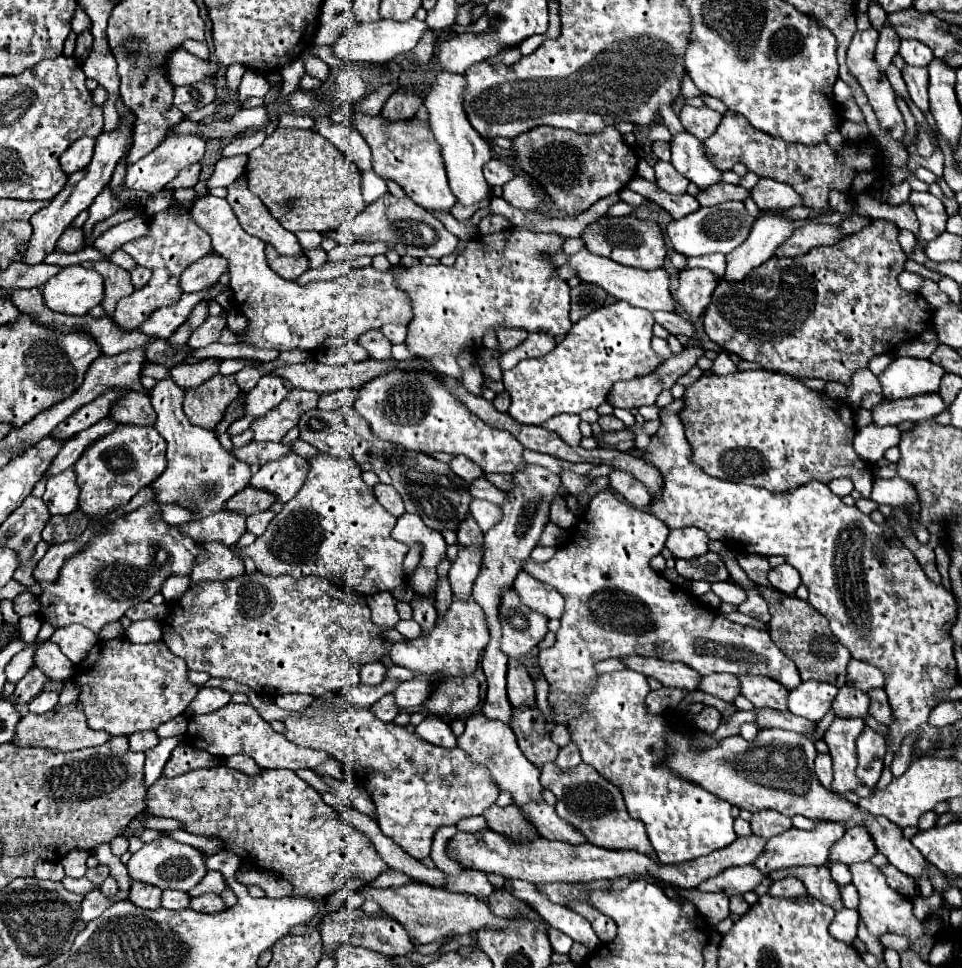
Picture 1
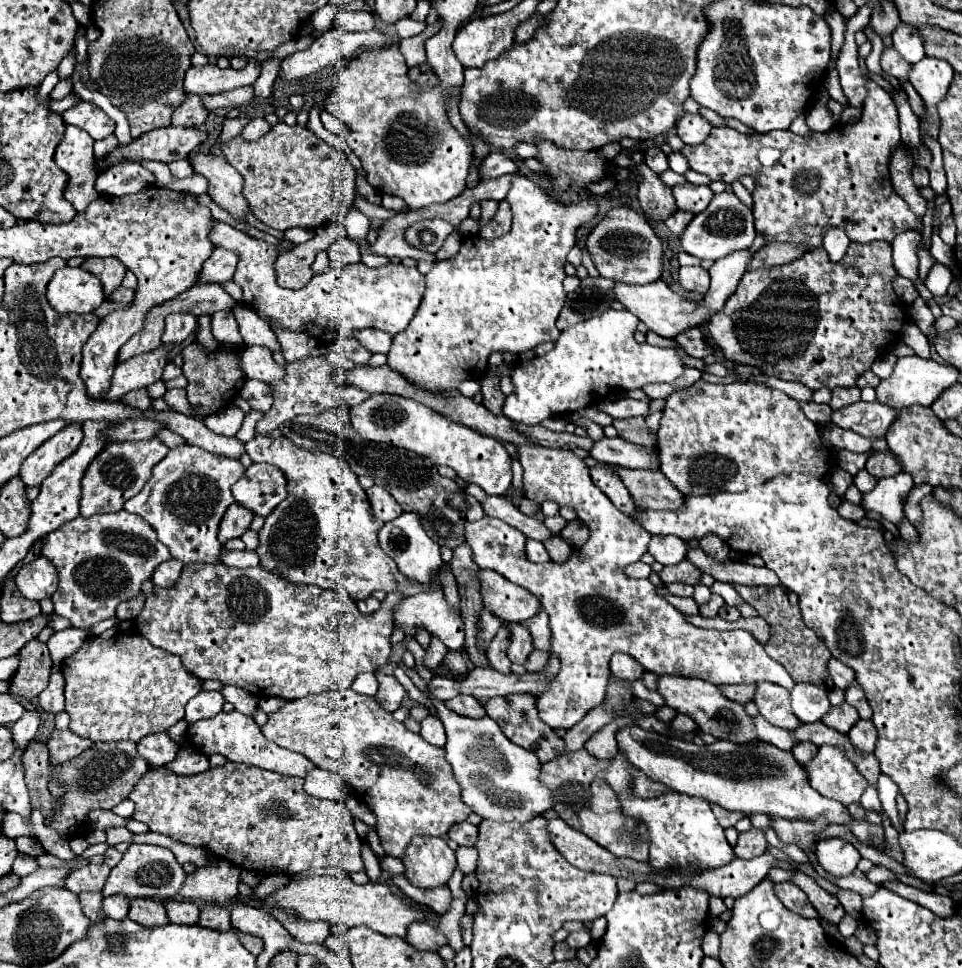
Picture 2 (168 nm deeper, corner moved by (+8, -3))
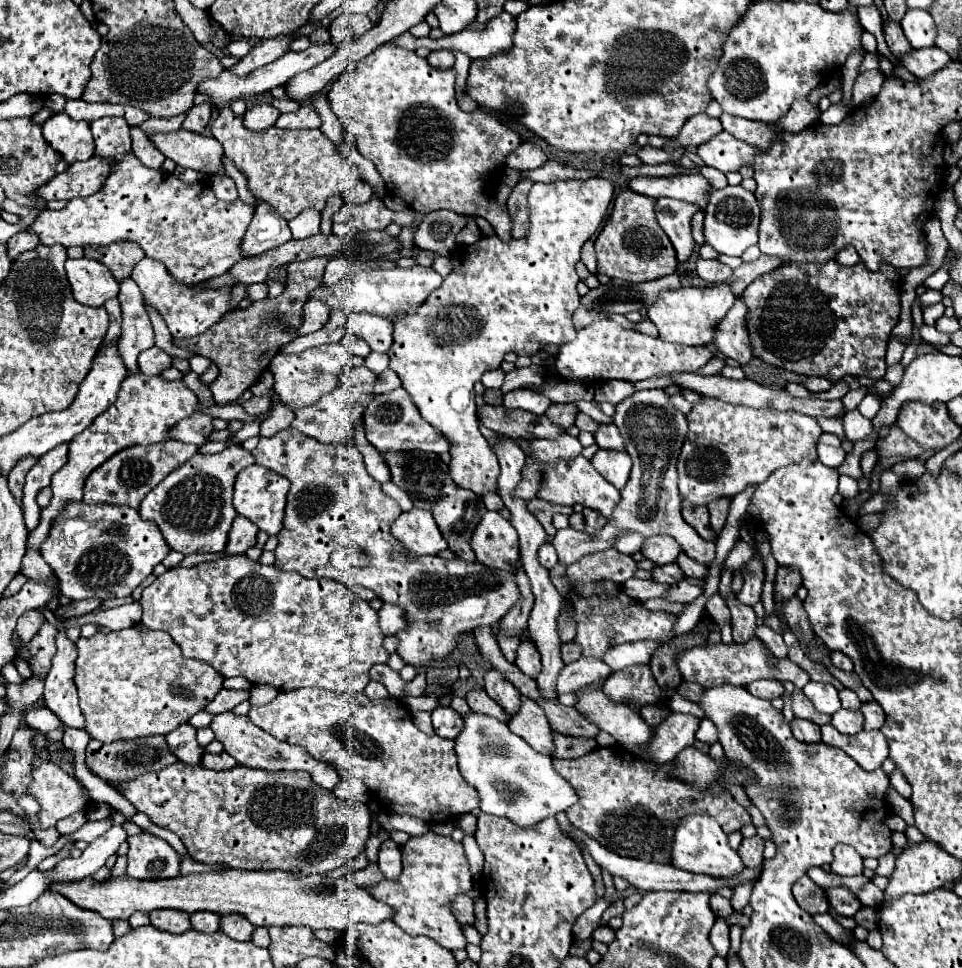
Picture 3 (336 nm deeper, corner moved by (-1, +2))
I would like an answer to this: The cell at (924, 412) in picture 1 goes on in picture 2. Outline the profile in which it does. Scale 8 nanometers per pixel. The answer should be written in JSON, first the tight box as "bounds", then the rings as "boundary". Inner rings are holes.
{"bounds":[832,402,898,438],"boundary":[[[856,402],[846,408],[840,408],[832,414],[832,422],[840,428],[854,430],[866,438],[882,438],[892,422],[898,418],[896,408],[882,402]]]}

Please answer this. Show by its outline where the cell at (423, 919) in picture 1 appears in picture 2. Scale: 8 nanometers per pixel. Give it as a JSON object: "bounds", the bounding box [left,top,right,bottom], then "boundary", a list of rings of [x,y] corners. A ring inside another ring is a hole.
{"bounds":[264,876,432,938],"boundary":[[[314,876],[300,882],[290,882],[286,888],[280,888],[264,898],[266,904],[276,908],[292,908],[296,910],[304,920],[326,920],[330,924],[344,924],[348,928],[352,926],[368,926],[374,932],[380,932],[384,936],[400,936],[406,938],[408,926],[412,922],[424,922],[428,920],[432,912],[428,906],[414,906],[406,900],[400,900],[390,884],[364,884],[358,886],[350,878],[336,878],[336,876]]]}

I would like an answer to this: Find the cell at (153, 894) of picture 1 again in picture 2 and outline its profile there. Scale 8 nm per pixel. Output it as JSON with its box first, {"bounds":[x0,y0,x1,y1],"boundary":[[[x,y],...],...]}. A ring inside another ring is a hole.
{"bounds":[128,898,168,926],"boundary":[[[132,898],[128,918],[142,926],[162,926],[168,922],[162,902],[154,898]]]}

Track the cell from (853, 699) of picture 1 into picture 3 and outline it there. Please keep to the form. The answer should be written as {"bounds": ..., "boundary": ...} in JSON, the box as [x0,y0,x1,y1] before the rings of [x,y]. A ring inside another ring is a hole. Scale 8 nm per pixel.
{"bounds":[831,709,863,735],"boundary":[[[839,709],[835,715],[833,715],[833,721],[831,725],[843,733],[843,735],[855,735],[863,729],[863,715],[861,711],[849,711],[849,709]]]}

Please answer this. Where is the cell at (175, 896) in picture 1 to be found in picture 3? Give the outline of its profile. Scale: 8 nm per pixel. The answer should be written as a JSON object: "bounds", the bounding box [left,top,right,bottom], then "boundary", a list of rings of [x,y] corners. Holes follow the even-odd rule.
{"bounds":[191,913,221,933],"boundary":[[[193,913],[191,915],[191,925],[195,931],[201,931],[201,933],[217,933],[219,931],[219,919],[221,917],[215,917],[215,913]]]}

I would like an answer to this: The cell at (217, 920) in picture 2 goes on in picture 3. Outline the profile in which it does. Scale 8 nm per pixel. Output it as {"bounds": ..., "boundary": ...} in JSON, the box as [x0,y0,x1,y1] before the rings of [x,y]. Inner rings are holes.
{"bounds":[221,917,255,941],"boundary":[[[221,917],[221,931],[235,941],[251,941],[255,927],[241,917]]]}

